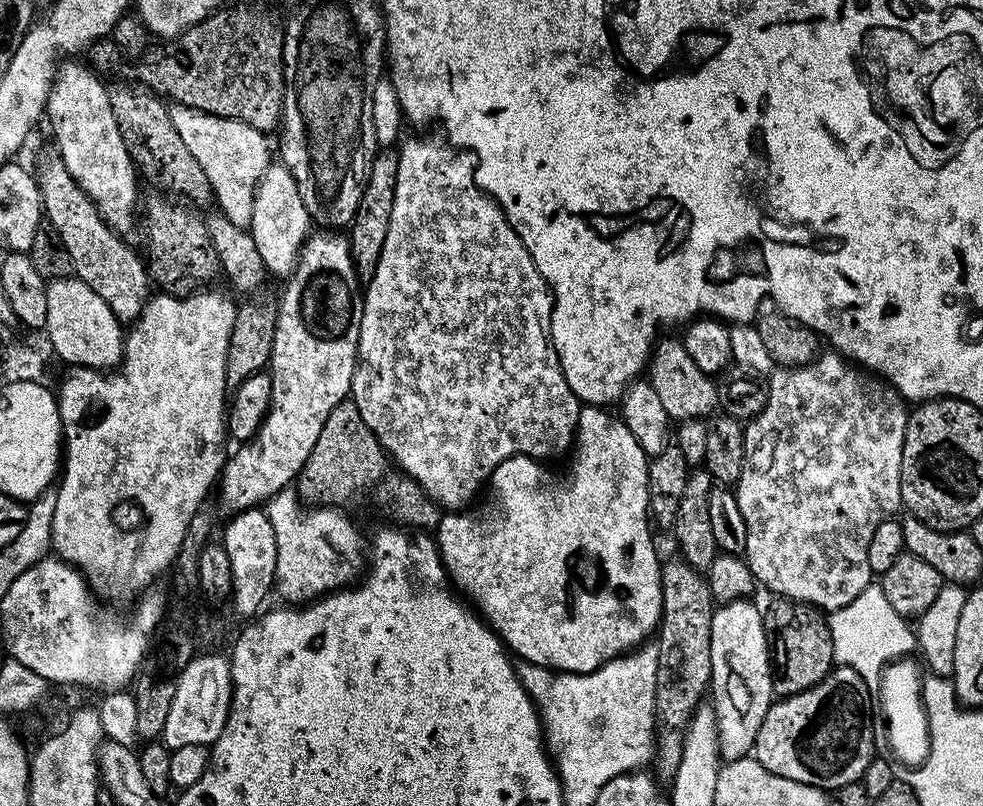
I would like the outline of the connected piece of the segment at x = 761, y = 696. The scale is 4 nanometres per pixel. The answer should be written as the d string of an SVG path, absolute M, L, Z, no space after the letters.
M747 599L719 605L713 611L710 622L710 666L712 667L710 707L716 716L720 758L724 762L747 756L755 749L762 718L766 718L774 703L772 661L768 659L768 639L764 629L764 618L761 609L759 607L756 609L752 603L751 599Z

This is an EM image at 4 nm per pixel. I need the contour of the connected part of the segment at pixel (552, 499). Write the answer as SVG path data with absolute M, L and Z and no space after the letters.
M600 406L581 407L574 441L576 461L573 462L568 476L559 480L554 473L544 469L545 465L541 461L530 456L511 456L492 471L490 487L487 489L487 492L489 491L488 500L482 501L483 499L481 499L471 510L452 510L441 515L440 524L434 529L434 539L440 558L444 561L445 573L451 579L452 576L456 579L455 587L471 601L475 611L500 637L505 649L512 654L517 652L521 656L519 658L521 661L561 672L581 674L593 672L595 668L602 667L608 660L615 660L617 656L625 655L641 647L647 641L644 639L651 632L653 635L660 626L660 615L662 614L660 566L662 560L661 557L656 557L656 548L652 545L653 529L650 527L648 491L646 490L649 457L645 456L642 446L638 446L638 442L634 442L634 434L630 434L630 430L625 426L623 420L617 418L613 413L612 417L608 412L611 411Z

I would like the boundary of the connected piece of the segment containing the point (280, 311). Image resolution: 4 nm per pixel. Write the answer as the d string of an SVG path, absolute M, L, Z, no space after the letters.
M340 234L320 235L324 236L308 236L295 268L287 277L288 285L285 286L284 293L278 296L270 361L272 401L266 418L261 422L256 435L241 443L237 447L240 449L225 459L218 477L220 504L228 514L247 512L249 508L263 505L274 494L289 487L299 476L306 458L310 458L310 450L314 450L314 442L318 442L318 433L322 431L326 418L330 418L330 410L349 399L352 390L364 313L362 285L356 277L347 239Z

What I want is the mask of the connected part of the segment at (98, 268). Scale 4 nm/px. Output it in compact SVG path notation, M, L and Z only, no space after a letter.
M59 154L42 157L40 165L34 168L34 175L36 185L40 188L40 202L44 206L44 216L47 223L52 224L54 230L58 230L58 238L62 238L62 246L66 246L66 251L70 253L75 279L86 282L86 286L90 286L90 290L94 290L94 294L98 294L98 298L102 298L102 302L106 302L106 306L110 306L110 310L116 315L117 320L121 322L136 321L150 299L150 291L148 292L150 277L141 253L139 256L124 241L127 239L121 233L114 231L100 217L100 211L94 206L90 197L84 193L82 186L78 186L78 182L74 182L74 178L66 170Z

